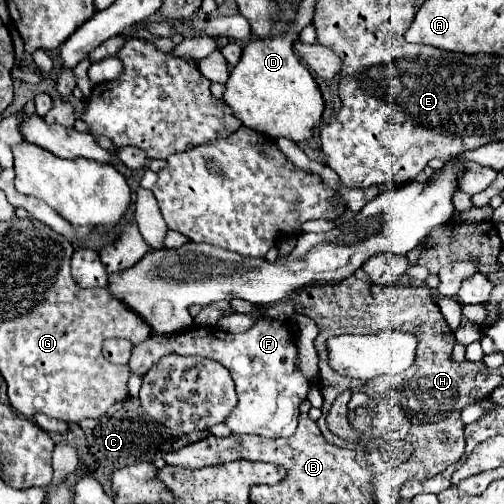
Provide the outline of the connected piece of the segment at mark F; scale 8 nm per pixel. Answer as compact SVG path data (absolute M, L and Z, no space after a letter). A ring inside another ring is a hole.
M258 318L244 334L228 334L220 328L194 326L184 334L158 336L154 334L148 342L142 342L132 350L130 368L134 374L146 374L152 364L168 354L180 356L204 356L220 362L232 374L238 394L238 406L228 416L226 424L234 434L260 434L260 436L292 436L298 426L298 406L306 400L310 380L298 368L298 342L290 322L280 318Z

